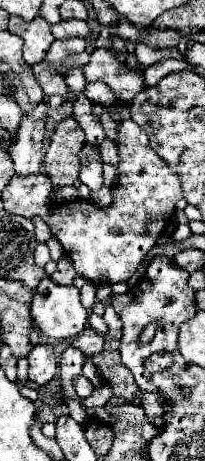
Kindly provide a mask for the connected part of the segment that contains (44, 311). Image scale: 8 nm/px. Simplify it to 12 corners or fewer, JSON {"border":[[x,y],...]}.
{"border":[[43,277],[31,317],[43,335],[69,339],[85,329],[75,285]]}

